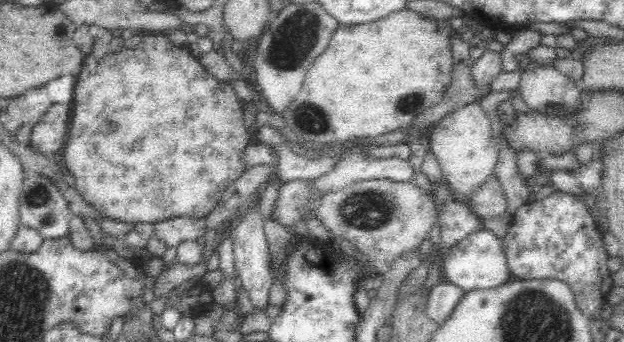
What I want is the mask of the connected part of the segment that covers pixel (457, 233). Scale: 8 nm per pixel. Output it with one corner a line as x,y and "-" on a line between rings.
430,182
431,193
427,193
436,209
440,234
445,248
452,247
462,238
484,229
483,222
474,216
465,200
456,200
454,192
445,182

